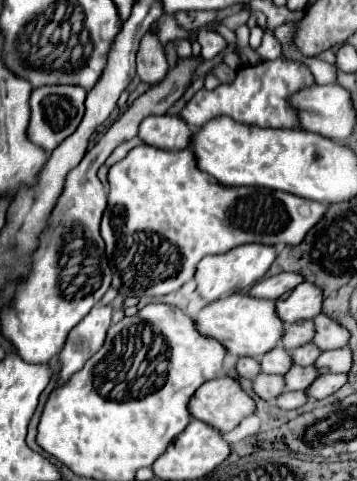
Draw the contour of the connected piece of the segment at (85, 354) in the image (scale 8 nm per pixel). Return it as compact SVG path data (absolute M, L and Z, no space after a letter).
M95 305L67 335L67 343L59 353L61 377L57 385L63 385L75 371L79 371L79 367L83 367L83 363L105 343L107 329L111 325L111 309L111 305Z

